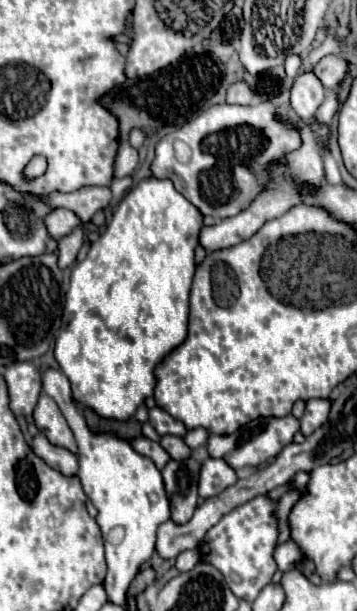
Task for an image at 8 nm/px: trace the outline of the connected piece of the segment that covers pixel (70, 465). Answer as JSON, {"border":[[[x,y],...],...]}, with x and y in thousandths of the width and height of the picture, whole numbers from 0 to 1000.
{"border":[[[106,710],[106,714],[90,714],[84,717],[84,733],[95,736],[95,743],[106,750],[118,750],[129,759],[140,759],[151,769],[174,773],[174,776],[213,776],[218,773],[218,750],[179,736],[179,733],[162,733],[151,727],[140,727],[129,720],[129,714]]]}

